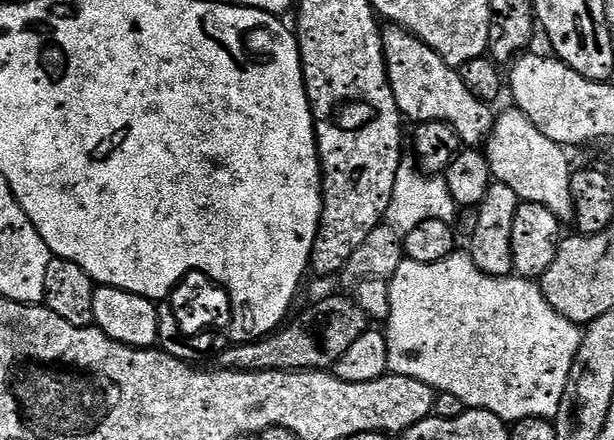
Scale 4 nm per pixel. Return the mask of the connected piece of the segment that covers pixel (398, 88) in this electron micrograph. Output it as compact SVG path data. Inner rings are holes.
M385 24L381 35L388 80L401 116L417 124L448 123L465 146L481 146L492 132L496 113L489 104L470 93L462 82L459 70L446 65L438 53L396 24Z

